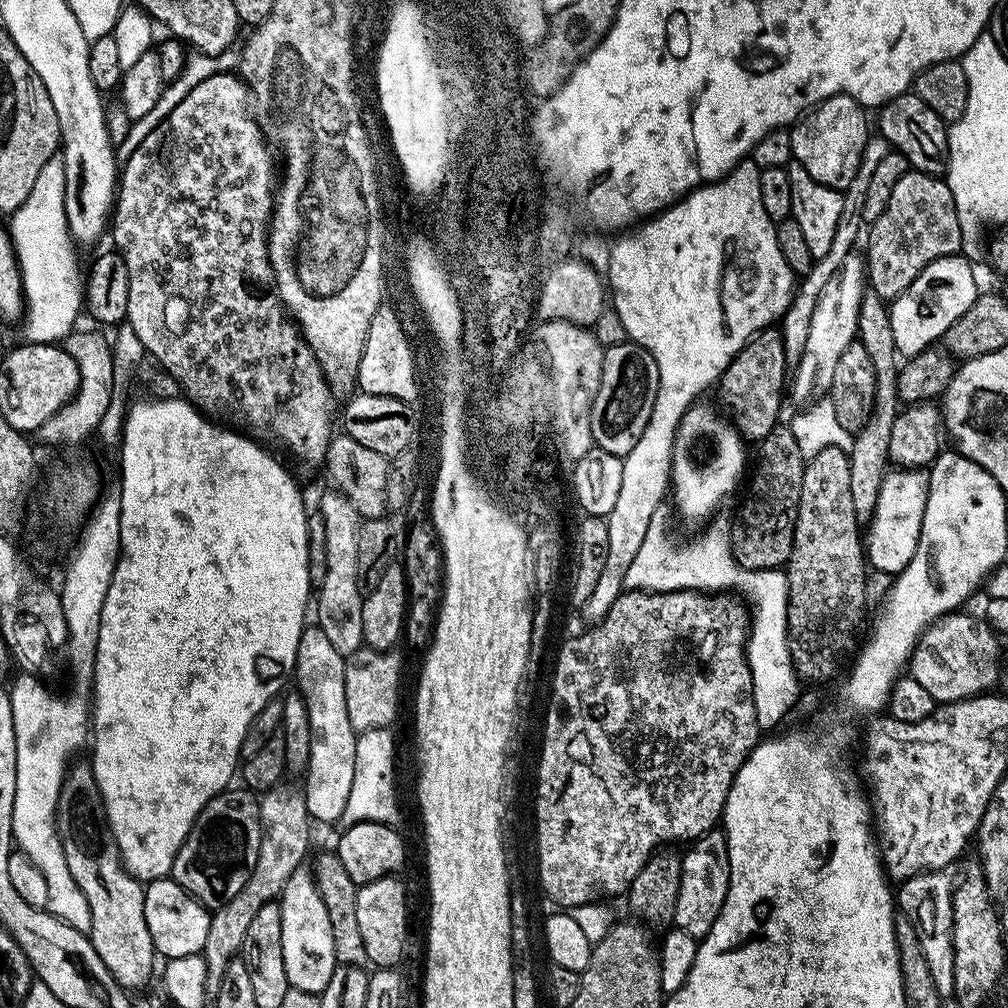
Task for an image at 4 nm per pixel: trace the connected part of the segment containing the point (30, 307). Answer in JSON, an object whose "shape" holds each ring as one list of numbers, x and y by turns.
{"shape":[[55,155,50,158,50,162,46,162,46,166,42,166,42,174,38,174,38,182,34,182,34,190,30,190,30,198,26,198,20,209,10,216,12,246,16,249,16,263,20,265,20,282,24,287,23,339,29,344,56,344,63,341,77,327,76,315,82,312,82,276,76,273,78,248,68,233,68,219,64,209,65,190,64,161]]}

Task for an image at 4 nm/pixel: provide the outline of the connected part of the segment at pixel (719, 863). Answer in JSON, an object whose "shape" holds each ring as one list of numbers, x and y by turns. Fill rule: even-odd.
{"shape":[[713,830,701,836,691,845,688,853,683,853,682,878,676,895,676,909,672,924,686,930,686,934,703,938,714,926,724,905,730,882,730,862,728,861,728,839,723,831]]}

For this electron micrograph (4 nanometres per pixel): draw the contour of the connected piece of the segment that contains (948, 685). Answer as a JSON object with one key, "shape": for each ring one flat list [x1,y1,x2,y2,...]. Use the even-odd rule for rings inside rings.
{"shape":[[968,610,949,612,934,621,917,640,907,671,940,704,982,696,1001,683,1000,640,987,619,979,620]]}

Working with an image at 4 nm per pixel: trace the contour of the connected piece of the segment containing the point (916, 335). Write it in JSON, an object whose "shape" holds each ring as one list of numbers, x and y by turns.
{"shape":[[960,254,938,258,930,262,930,266,926,266,926,270,922,270,922,274,914,278,914,282,910,282,910,286,901,296,891,301,888,309,890,326,894,330,896,350,901,357,911,358,925,348,933,347,939,341,936,339,939,336,941,339,948,327,970,310,977,298,978,289,976,276,967,263,971,264]]}

